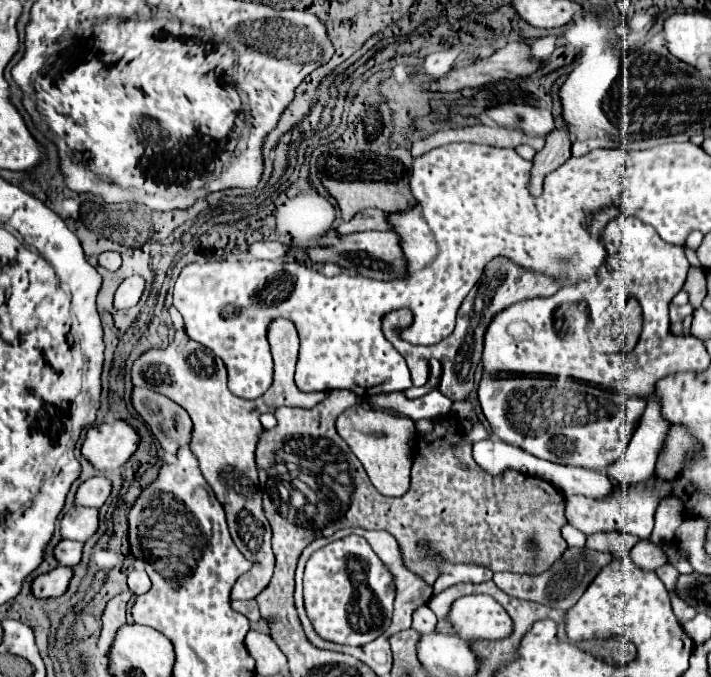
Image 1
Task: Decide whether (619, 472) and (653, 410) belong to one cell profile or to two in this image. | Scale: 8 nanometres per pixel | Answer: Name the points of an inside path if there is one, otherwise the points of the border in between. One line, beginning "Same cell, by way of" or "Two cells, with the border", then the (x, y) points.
Same cell, by way of (620, 471)

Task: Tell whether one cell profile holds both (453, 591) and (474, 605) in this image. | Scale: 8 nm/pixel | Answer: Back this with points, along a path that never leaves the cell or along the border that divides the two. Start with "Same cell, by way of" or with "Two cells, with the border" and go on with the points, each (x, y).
Two cells, with the border (454, 633), (446, 619), (448, 617), (448, 611), (450, 611), (450, 607), (452, 607), (452, 603), (459, 599), (462, 594)

